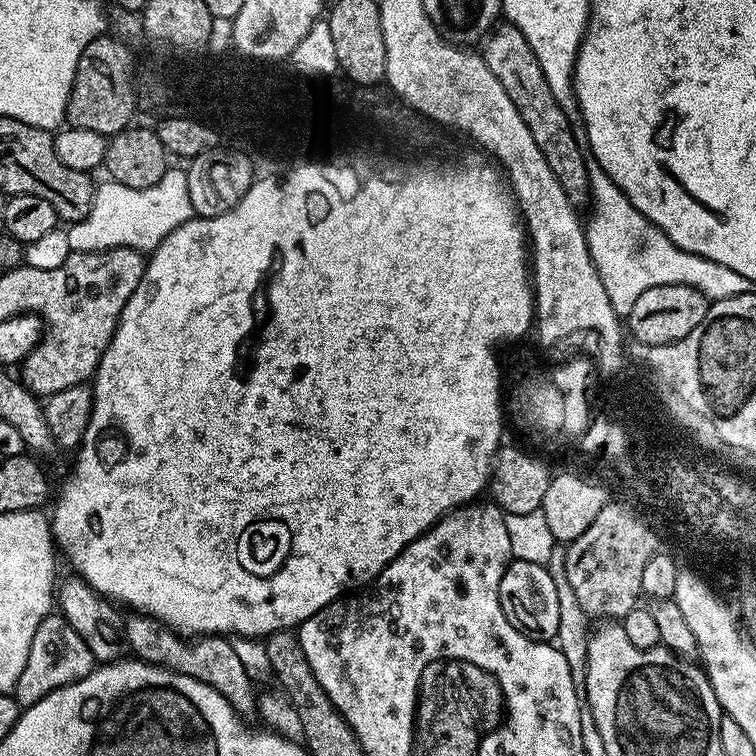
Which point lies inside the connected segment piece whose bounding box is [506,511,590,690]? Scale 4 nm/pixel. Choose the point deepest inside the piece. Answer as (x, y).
(531, 540)

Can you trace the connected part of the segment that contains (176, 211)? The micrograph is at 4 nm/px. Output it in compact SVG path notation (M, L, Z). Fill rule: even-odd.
M169 167L168 172L162 174L162 178L158 182L154 182L154 186L145 188L122 186L117 180L111 178L105 179L105 181L105 184L102 182L96 184L96 193L94 202L90 206L90 214L86 214L86 218L75 221L67 229L70 246L74 252L101 252L111 248L133 248L135 252L148 254L152 249L157 248L166 238L166 234L170 234L178 226L182 226L187 220L193 219L194 213L190 202L187 172Z

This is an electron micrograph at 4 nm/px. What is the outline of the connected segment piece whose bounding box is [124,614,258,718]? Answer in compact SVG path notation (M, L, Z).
M132 614L129 617L124 620L124 637L135 659L145 660L147 664L156 664L171 672L186 674L198 682L206 682L211 688L218 690L218 694L222 694L222 698L226 698L226 702L230 702L232 709L240 713L241 717L248 718L248 715L257 711L258 688L252 685L252 676L231 639L202 636L191 640L166 627L153 616Z

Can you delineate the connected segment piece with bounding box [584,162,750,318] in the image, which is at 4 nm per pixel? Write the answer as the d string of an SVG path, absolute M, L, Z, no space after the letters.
M595 162L588 166L588 186L590 205L594 210L586 216L584 237L590 258L602 278L602 286L606 286L610 306L614 306L617 316L627 317L637 298L654 286L690 286L708 297L709 301L725 300L750 291L748 280L742 278L738 270L730 270L730 266L710 262L674 246L668 235L647 220Z

